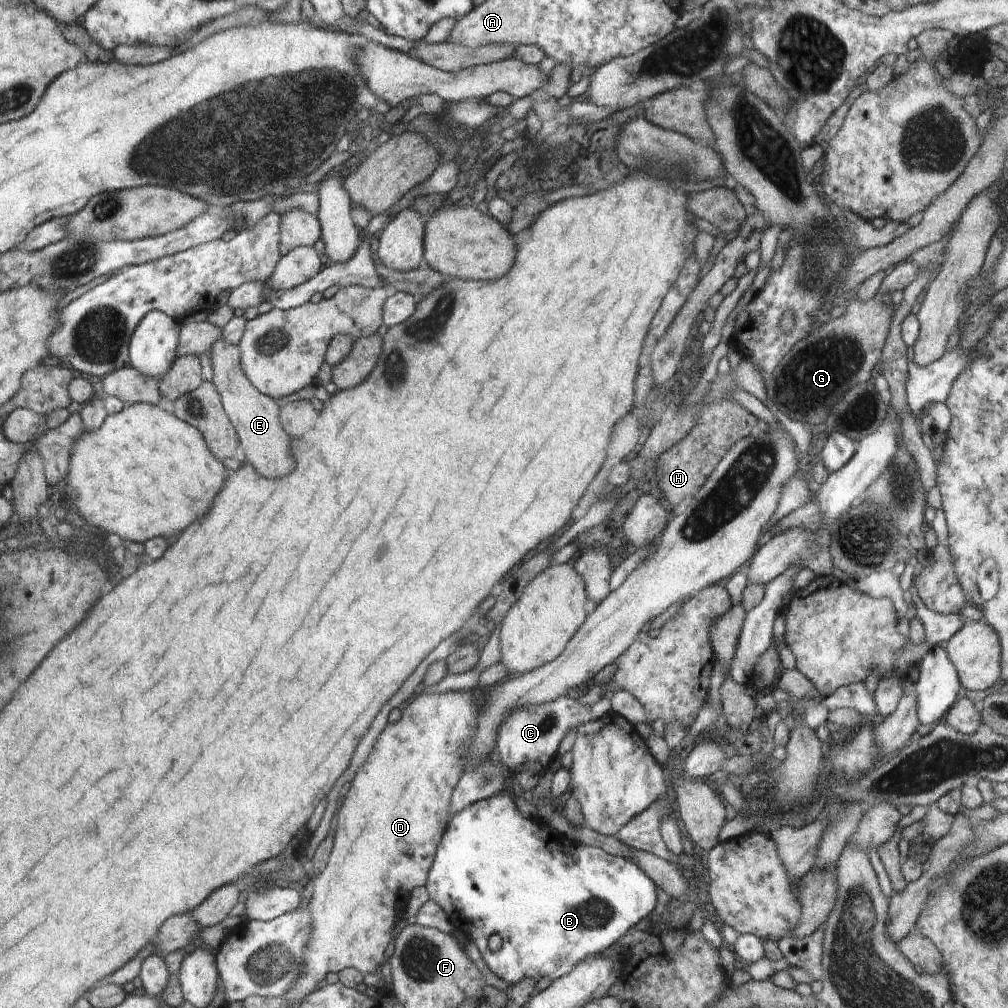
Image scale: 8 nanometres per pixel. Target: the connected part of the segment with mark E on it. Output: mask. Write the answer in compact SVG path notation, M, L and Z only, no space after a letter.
M220 335L211 346L209 353L213 372L214 386L221 395L225 413L229 415L237 434L240 436L240 456L257 469L258 474L266 478L286 476L294 468L292 438L281 425L280 407L275 399L262 394L246 378L241 367L241 351L238 345L231 345Z

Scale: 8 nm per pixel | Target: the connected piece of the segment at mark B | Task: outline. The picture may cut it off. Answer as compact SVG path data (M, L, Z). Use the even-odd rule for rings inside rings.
M506 791L473 802L451 818L450 824L448 824L445 834L437 846L436 860L433 862L432 871L429 873L426 888L429 900L434 901L442 909L442 912L448 915L454 930L473 940L488 968L498 978L502 978L504 982L508 982L510 985L526 978L539 980L543 976L550 976L550 978L556 980L567 975L573 968L592 958L592 956L604 954L608 947L616 944L634 925L638 925L646 917L652 916L656 900L658 900L653 879L636 863L608 854L600 847L573 842L543 820L525 817L517 809L512 797ZM492 934L498 934L502 938L502 948L498 952L492 952L488 947L488 938Z

